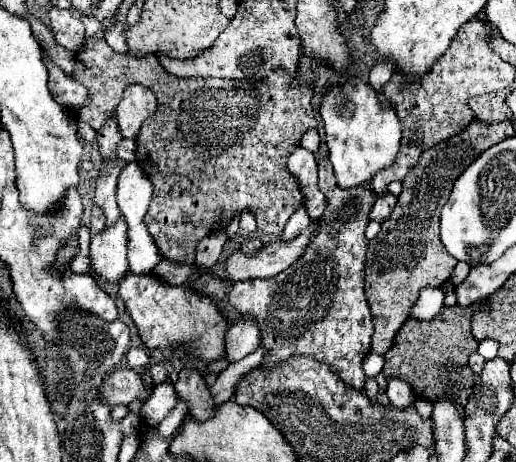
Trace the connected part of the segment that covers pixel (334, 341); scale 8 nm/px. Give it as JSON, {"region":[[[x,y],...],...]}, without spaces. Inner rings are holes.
{"region":[[[319,156],[319,190],[327,198],[327,208],[317,220],[317,230],[311,236],[305,252],[297,262],[293,262],[287,270],[279,272],[273,278],[257,278],[245,280],[241,284],[233,284],[229,290],[229,304],[239,314],[251,314],[261,330],[263,346],[267,348],[263,364],[277,364],[291,356],[311,356],[333,366],[335,372],[353,388],[363,388],[365,372],[361,368],[365,356],[369,354],[369,342],[373,336],[371,312],[367,308],[367,300],[363,294],[363,268],[365,268],[365,252],[367,252],[367,238],[365,228],[369,224],[369,210],[375,204],[377,196],[371,190],[371,182],[365,182],[357,188],[339,188],[335,182],[333,168],[327,156]]]}

